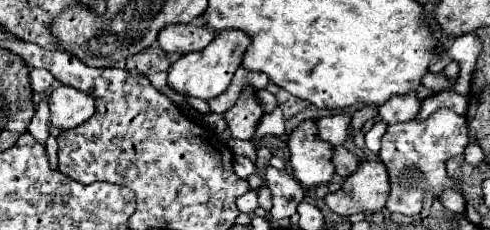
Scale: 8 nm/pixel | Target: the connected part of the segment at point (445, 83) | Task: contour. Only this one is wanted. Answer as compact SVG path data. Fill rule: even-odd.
M427 72L427 74L423 76L423 80L421 80L421 84L423 84L425 88L433 90L433 94L453 88L453 84L455 84L455 82L457 82L457 78L447 78L447 76L443 76L441 72L437 72L437 74Z

